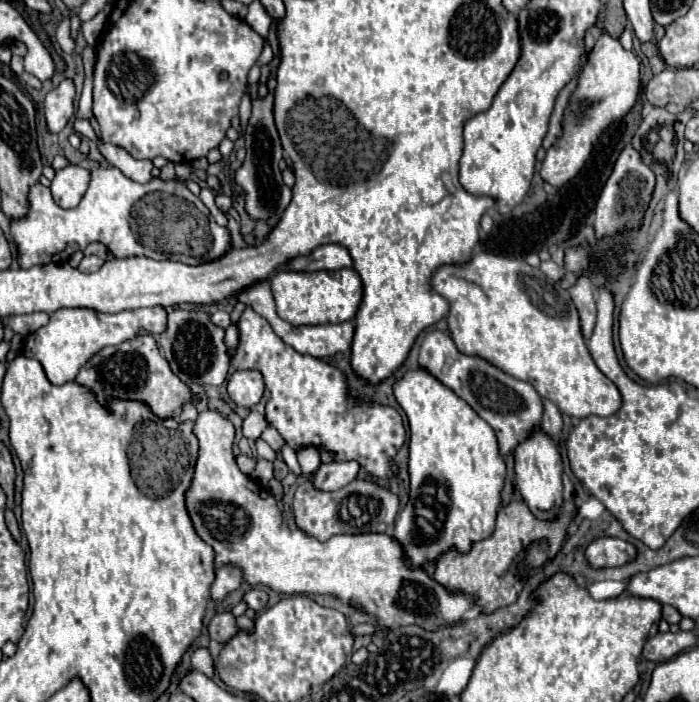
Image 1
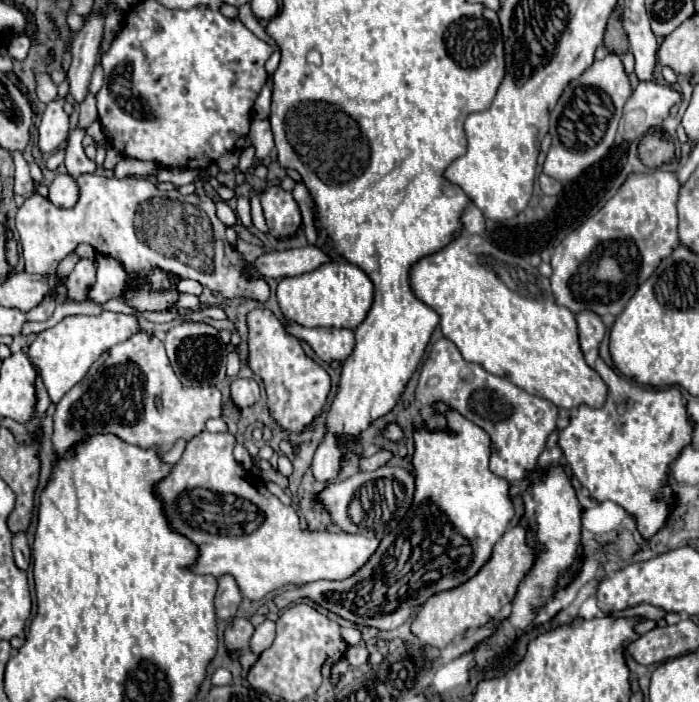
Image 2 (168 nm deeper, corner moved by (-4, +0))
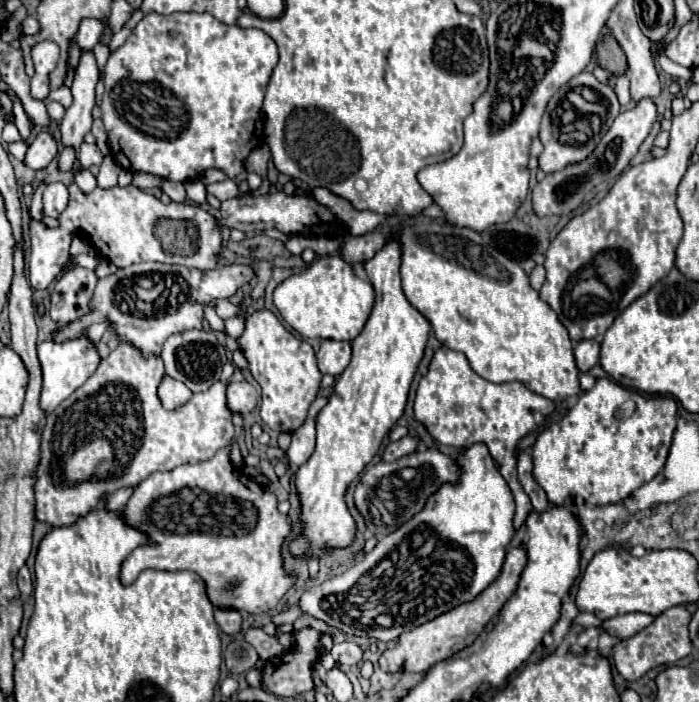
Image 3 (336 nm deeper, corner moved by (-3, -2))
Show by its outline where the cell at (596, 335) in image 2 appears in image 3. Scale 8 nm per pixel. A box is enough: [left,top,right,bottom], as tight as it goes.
[573,339,599,371]

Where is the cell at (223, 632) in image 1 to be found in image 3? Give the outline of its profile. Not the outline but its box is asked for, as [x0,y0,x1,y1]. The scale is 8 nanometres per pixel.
[245,627,285,661]

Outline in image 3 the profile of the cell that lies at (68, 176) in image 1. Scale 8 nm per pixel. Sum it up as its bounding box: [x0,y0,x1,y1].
[43,183,69,217]

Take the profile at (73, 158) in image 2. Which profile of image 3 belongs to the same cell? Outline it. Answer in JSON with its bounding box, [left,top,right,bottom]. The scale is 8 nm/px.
[75,167,97,193]

